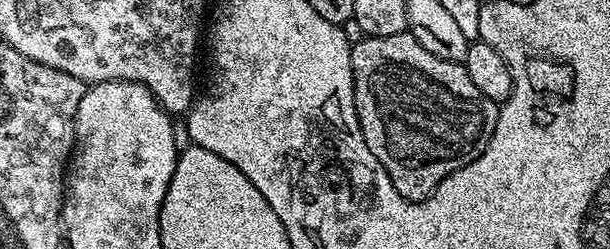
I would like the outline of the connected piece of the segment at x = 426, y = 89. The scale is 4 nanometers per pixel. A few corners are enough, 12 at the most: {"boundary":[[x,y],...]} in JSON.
{"boundary":[[410,33],[352,47],[366,148],[421,202],[498,104]]}

